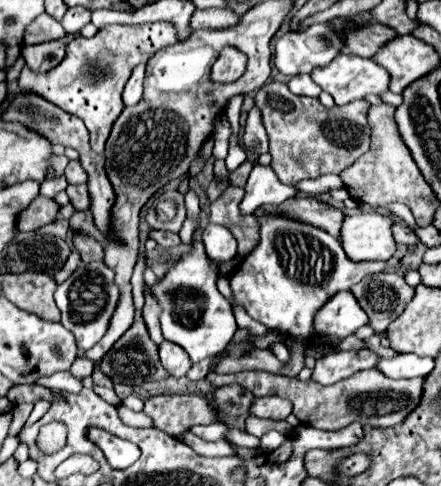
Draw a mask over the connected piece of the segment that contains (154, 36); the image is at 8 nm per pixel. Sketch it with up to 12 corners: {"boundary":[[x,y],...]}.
{"boundary":[[169,22],[77,36],[19,88],[79,116],[103,154],[131,70],[177,42]]}

